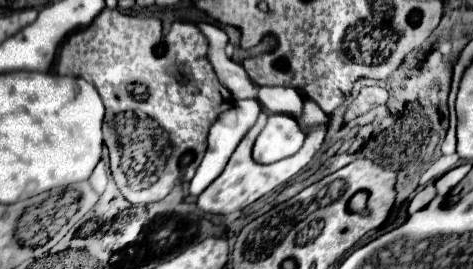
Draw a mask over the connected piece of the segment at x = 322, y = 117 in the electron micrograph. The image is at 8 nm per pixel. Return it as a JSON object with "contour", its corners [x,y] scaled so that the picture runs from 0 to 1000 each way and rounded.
{"contour":[[[647,372],[643,379],[643,416],[634,439],[634,476],[647,491],[651,476],[668,476],[668,468],[693,468],[698,431],[664,379],[664,372]]]}

